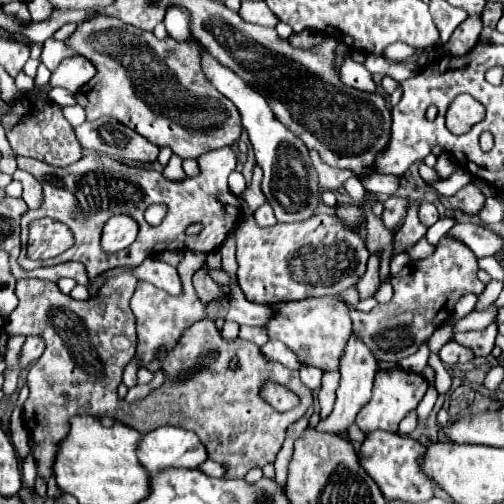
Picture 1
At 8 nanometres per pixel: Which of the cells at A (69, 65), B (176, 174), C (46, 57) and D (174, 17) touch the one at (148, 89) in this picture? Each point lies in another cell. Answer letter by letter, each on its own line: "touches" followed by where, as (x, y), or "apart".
A: touches (93, 75)
B: touches (178, 156)
C: touches (71, 47)
D: touches (179, 40)

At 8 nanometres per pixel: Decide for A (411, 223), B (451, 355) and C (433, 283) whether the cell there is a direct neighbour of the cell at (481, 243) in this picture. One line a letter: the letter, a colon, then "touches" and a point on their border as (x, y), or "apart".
A: apart
B: apart
C: touches (463, 246)

